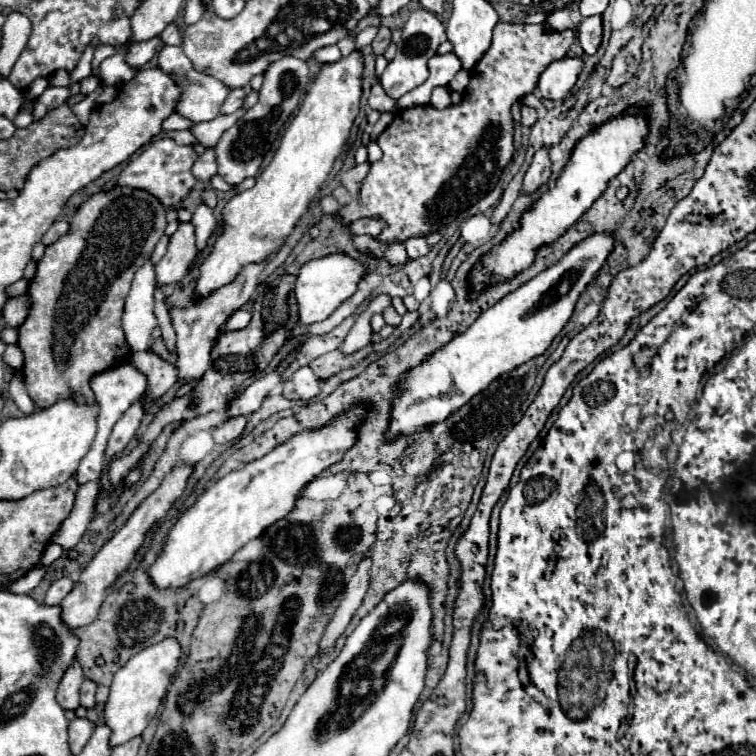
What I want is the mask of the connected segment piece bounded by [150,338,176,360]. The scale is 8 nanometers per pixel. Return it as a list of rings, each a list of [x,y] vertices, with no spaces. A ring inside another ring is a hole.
[[[158,338],[154,344],[151,346],[150,352],[154,354],[160,354],[162,358],[166,358],[166,360],[176,360],[176,352],[170,352],[168,350],[168,346],[166,346],[166,342],[164,342],[164,338]]]

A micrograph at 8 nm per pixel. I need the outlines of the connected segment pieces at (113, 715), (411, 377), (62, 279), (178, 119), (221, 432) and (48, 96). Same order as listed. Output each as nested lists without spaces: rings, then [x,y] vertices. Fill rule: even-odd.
[[[164,638],[162,642],[148,646],[146,650],[132,656],[126,662],[126,666],[122,666],[114,674],[114,680],[110,684],[110,696],[104,706],[106,724],[112,728],[110,746],[118,746],[132,740],[134,736],[140,736],[144,728],[150,724],[150,720],[154,720],[162,704],[162,698],[176,676],[180,656],[182,656],[180,642],[176,638]]]
[[[606,232],[580,240],[554,266],[546,268],[536,278],[482,312],[464,334],[458,334],[440,352],[404,374],[402,390],[394,402],[392,422],[386,436],[392,440],[400,434],[414,434],[444,420],[472,396],[482,392],[494,378],[544,354],[570,320],[580,294],[592,278],[598,276],[598,270],[612,250],[614,236]]]
[[[128,186],[126,188],[112,188],[112,190],[104,190],[104,192],[96,192],[92,194],[86,202],[82,202],[70,222],[70,230],[58,240],[54,242],[52,246],[46,248],[44,256],[40,258],[38,262],[38,270],[36,270],[36,276],[30,280],[28,284],[28,294],[30,294],[30,300],[32,300],[32,306],[30,306],[30,312],[28,312],[28,318],[24,320],[24,324],[18,328],[18,334],[20,334],[20,348],[24,352],[24,366],[22,366],[22,378],[24,378],[24,384],[26,384],[26,390],[28,390],[28,396],[32,398],[32,402],[36,404],[36,410],[44,410],[44,408],[50,408],[54,402],[60,402],[62,398],[72,398],[74,394],[82,394],[86,402],[94,402],[94,390],[90,390],[90,378],[94,378],[94,374],[100,374],[100,372],[106,372],[110,368],[118,368],[122,366],[124,362],[128,362],[128,358],[132,356],[132,350],[130,346],[126,346],[126,336],[124,336],[124,330],[122,330],[122,310],[124,310],[124,302],[126,302],[126,294],[130,290],[130,282],[134,278],[134,272],[150,258],[156,242],[164,236],[164,228],[166,228],[166,212],[168,208],[162,206],[162,202],[158,202],[158,198],[154,198],[152,194],[146,194],[146,190],[130,190]]]
[[[170,114],[162,126],[164,126],[164,130],[190,130],[194,126],[194,122],[186,122],[186,118],[182,118],[182,114]]]
[[[238,416],[238,418],[230,418],[228,422],[224,422],[222,426],[218,426],[212,436],[214,436],[214,442],[216,444],[226,444],[226,442],[232,442],[232,440],[238,440],[246,428],[246,416]]]
[[[48,86],[46,92],[36,100],[36,106],[34,106],[34,120],[40,120],[46,110],[50,108],[56,108],[60,104],[64,104],[70,96],[70,88],[64,86],[64,88],[56,88],[56,86]]]

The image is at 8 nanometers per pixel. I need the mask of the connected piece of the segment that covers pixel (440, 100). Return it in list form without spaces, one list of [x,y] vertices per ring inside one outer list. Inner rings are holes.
[[[438,86],[432,90],[432,98],[430,98],[430,106],[434,106],[436,110],[444,110],[446,106],[450,106],[450,94],[446,88]]]

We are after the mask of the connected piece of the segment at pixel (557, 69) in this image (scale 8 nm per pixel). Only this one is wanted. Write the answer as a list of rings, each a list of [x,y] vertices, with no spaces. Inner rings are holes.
[[[566,56],[562,60],[552,62],[540,76],[538,94],[550,100],[562,100],[578,80],[584,62],[576,56]]]

